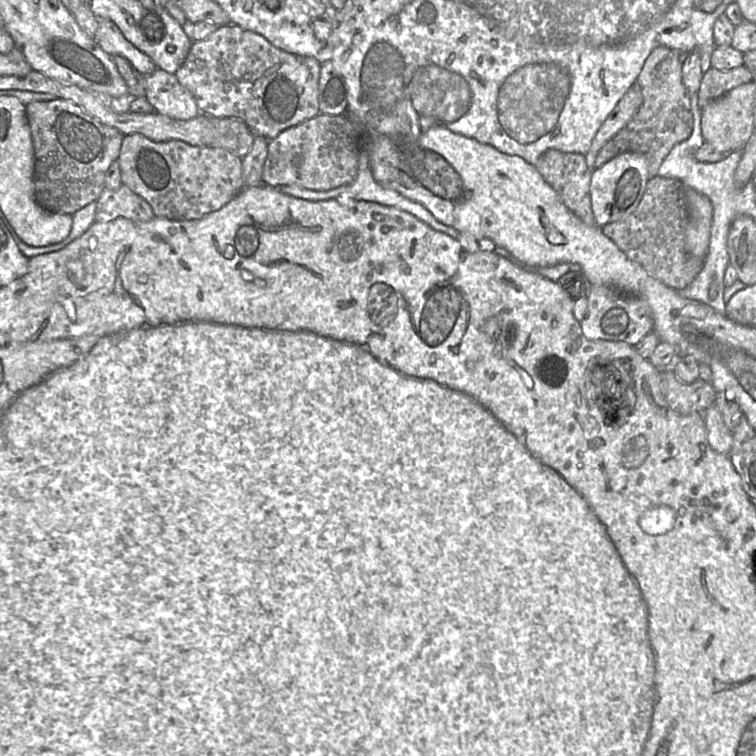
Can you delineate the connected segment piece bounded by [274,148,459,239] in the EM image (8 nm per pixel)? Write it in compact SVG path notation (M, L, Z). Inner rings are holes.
M361 148L358 156L358 172L355 180L348 185L340 186L337 188L333 188L331 190L327 191L316 191L316 190L310 190L305 189L297 185L283 185L280 187L274 187L278 188L278 190L286 194L288 196L292 196L294 198L300 198L307 201L326 201L334 199L338 201L339 203L350 203L350 202L358 202L358 201L369 201L369 202L376 202L378 204L394 207L399 210L403 210L405 212L408 212L430 226L432 229L445 233L452 238L457 239L459 237L459 232L451 227L447 226L441 222L439 222L423 205L414 202L412 200L407 199L406 197L402 196L400 193L396 192L395 190L386 189L382 187L373 177L370 162L369 162L369 156L366 149Z

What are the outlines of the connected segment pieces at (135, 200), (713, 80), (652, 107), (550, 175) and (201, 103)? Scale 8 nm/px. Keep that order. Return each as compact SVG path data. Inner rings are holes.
M124 185L116 190L104 188L97 200L96 222L106 223L118 218L147 222L154 217L149 203Z
M744 65L731 70L717 70L711 67L702 76L697 96L698 105L702 110L730 90L750 82L753 82L752 75Z
M665 46L652 51L636 80L643 96L642 105L628 124L600 149L595 159L595 168L601 167L619 154L637 152L646 158L648 177L658 176L658 169L665 157L676 144L688 139L693 131L691 95L682 80L682 63L690 53Z
M550 149L544 152L534 164L545 181L556 191L563 204L585 224L596 225L591 198L590 182L592 169L587 165L585 155L580 153L565 153Z
M228 24L219 26L206 39L193 42L187 58L175 76L193 95L201 113L216 118L238 118L255 136L272 140L284 130L320 113L318 100L320 67L321 63L314 57L286 52L256 32Z

